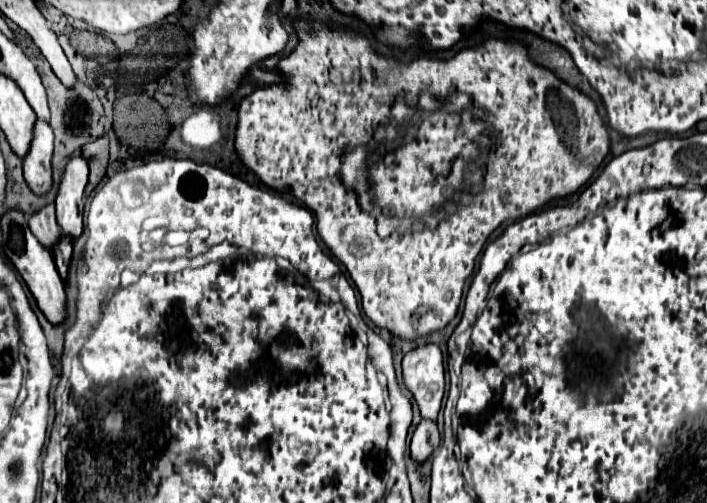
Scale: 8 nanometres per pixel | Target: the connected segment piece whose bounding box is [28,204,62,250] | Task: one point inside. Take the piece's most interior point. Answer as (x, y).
(44, 226)

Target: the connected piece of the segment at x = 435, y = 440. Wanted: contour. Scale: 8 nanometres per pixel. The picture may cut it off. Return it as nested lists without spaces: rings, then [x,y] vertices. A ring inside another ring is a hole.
[[[422,420],[410,440],[410,458],[418,464],[424,464],[438,448],[438,444],[440,444],[440,436],[438,436],[436,422]]]

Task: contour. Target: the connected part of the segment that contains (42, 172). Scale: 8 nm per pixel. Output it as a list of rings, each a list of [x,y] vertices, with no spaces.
[[[38,120],[34,128],[32,148],[24,158],[24,178],[36,196],[44,196],[52,188],[52,166],[50,166],[52,148],[54,148],[52,128]]]

